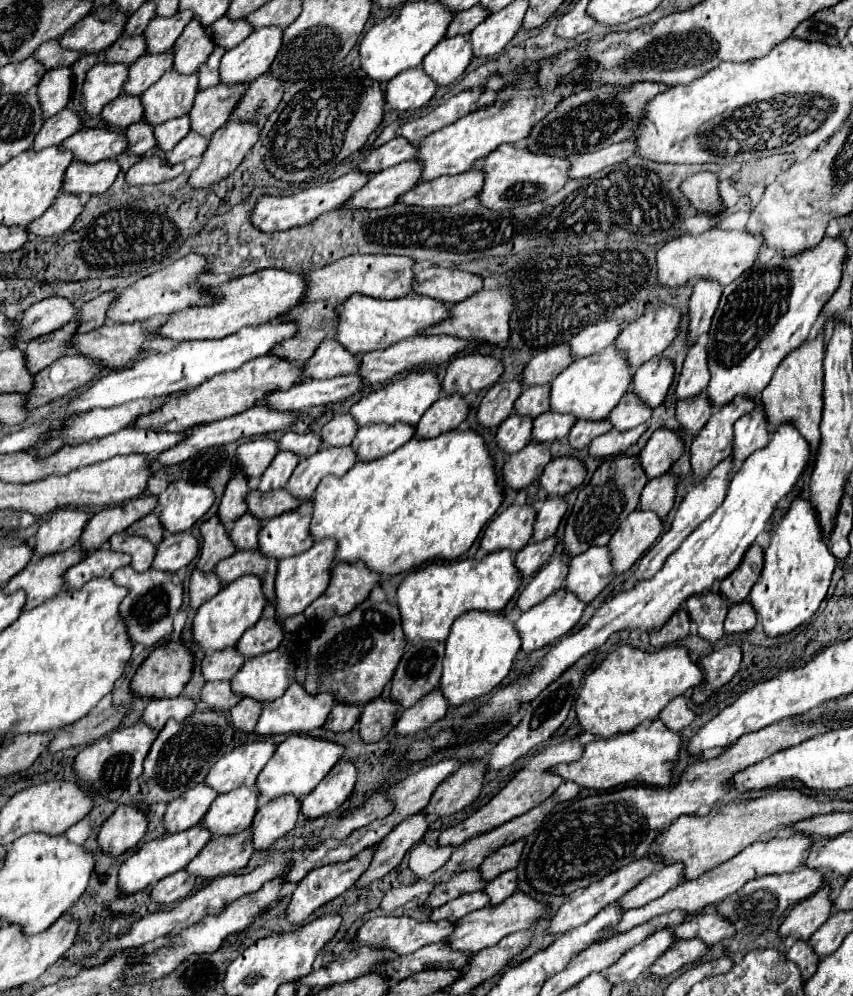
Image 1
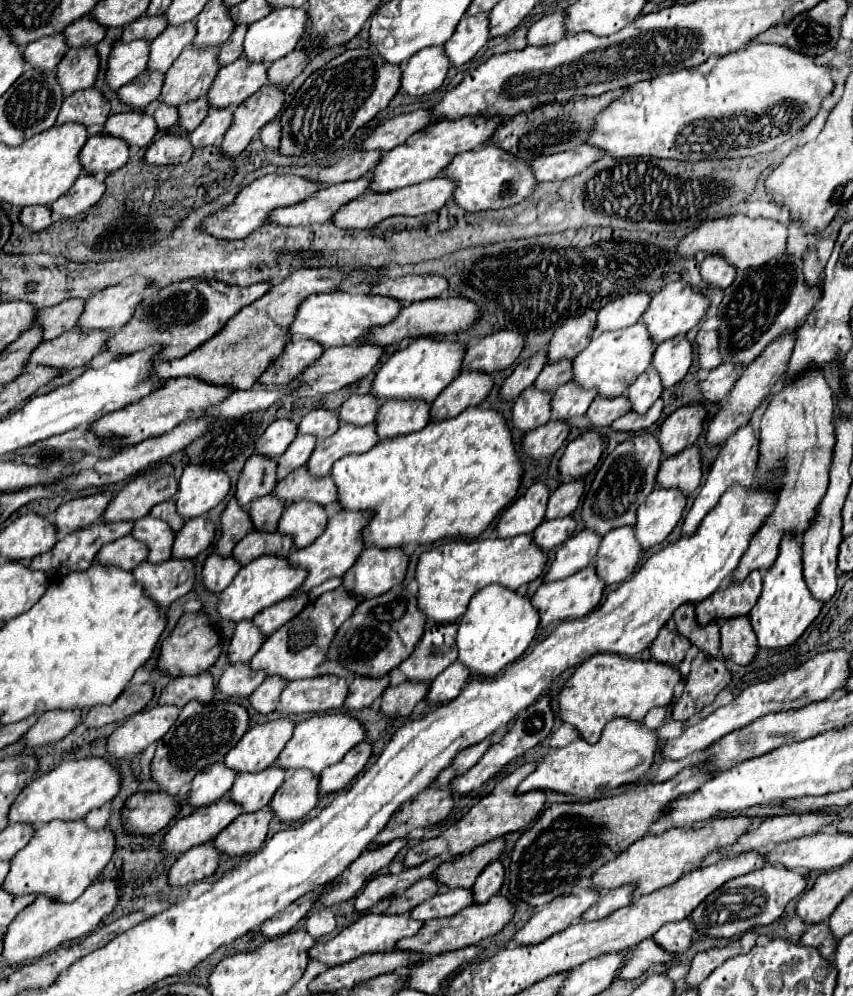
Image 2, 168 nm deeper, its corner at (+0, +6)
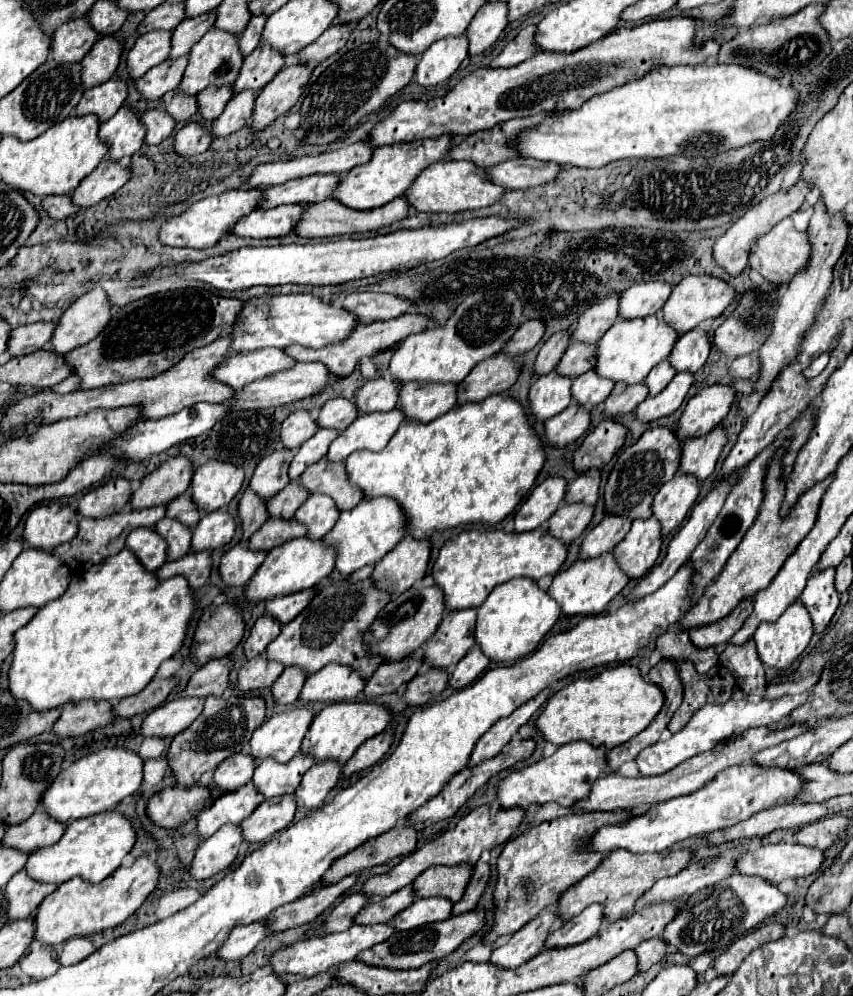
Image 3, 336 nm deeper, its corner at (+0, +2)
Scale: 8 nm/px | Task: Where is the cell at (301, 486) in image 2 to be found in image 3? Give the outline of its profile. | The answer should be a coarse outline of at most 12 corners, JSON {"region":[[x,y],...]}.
{"region":[[322,459],[294,479],[310,495],[332,497],[340,511],[362,501],[342,463]]}

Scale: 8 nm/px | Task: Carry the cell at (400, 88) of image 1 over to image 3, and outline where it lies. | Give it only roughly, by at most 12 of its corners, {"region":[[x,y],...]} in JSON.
{"region":[[444,37],[418,61],[422,87],[444,83],[466,59],[468,41]]}

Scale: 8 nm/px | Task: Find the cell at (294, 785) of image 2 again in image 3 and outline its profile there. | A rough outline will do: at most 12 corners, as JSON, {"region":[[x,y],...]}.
{"region":[[336,761],[312,765],[294,793],[310,811],[322,807],[342,777]]}

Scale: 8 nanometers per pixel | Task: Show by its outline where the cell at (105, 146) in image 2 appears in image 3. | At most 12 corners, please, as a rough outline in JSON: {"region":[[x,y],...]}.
{"region":[[122,107],[100,125],[110,161],[132,157],[144,143],[138,113]]}

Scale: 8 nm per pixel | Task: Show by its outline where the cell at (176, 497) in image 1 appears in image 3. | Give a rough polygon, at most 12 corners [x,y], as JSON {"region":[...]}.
{"region":[[200,465],[190,483],[198,511],[218,511],[240,491],[244,471]]}

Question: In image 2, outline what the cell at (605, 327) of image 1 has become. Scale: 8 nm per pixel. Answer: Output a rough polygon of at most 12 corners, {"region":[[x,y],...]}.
{"region":[[642,289],[608,303],[598,313],[596,333],[640,321],[652,295]]}

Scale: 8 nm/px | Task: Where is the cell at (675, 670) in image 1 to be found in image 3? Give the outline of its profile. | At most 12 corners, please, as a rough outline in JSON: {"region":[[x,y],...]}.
{"region":[[616,665],[556,691],[536,725],[556,745],[608,749],[664,705],[638,667]]}

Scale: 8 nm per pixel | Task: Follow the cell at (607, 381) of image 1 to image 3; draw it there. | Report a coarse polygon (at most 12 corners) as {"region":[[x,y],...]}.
{"region":[[656,315],[618,319],[598,341],[598,377],[642,383],[676,331]]}

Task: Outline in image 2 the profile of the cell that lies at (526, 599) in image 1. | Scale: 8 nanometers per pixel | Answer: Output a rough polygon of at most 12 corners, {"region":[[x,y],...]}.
{"region":[[582,529],[556,551],[544,581],[570,577],[596,557],[602,535]]}

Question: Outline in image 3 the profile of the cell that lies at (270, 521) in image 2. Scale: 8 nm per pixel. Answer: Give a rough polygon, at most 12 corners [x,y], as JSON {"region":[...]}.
{"region":[[286,485],[266,501],[268,515],[292,519],[308,499],[300,485]]}

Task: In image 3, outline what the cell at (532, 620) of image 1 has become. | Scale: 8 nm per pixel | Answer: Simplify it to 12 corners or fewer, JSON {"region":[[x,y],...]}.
{"region":[[612,553],[554,575],[562,615],[598,615],[626,587]]}

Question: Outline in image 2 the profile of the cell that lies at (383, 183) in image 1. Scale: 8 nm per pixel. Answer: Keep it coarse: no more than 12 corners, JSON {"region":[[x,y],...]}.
{"region":[[370,179],[328,185],[296,205],[278,207],[268,223],[328,223],[336,209],[368,191]]}

